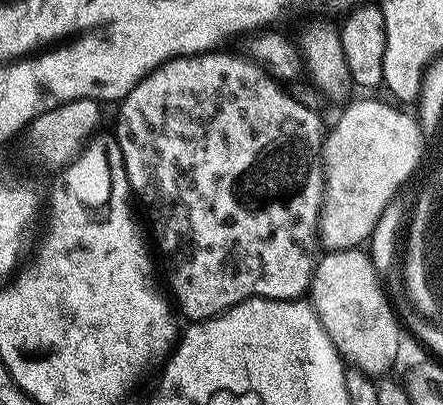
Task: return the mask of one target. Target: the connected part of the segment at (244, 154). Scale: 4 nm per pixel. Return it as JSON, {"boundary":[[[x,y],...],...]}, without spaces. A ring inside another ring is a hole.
{"boundary":[[[204,53],[202,55],[182,55],[179,59],[171,59],[168,63],[163,63],[157,69],[153,69],[146,75],[142,81],[135,86],[130,93],[123,98],[118,104],[119,107],[119,136],[117,142],[121,149],[121,157],[123,158],[123,168],[127,174],[127,185],[130,194],[143,206],[143,211],[147,214],[147,223],[151,226],[151,235],[155,238],[154,250],[163,254],[163,259],[167,262],[167,283],[171,286],[170,298],[173,300],[174,306],[181,314],[187,318],[187,321],[202,321],[204,319],[213,319],[223,311],[227,311],[231,307],[236,307],[238,303],[244,303],[246,299],[297,299],[308,294],[311,286],[311,278],[315,273],[315,264],[317,262],[317,240],[320,238],[319,225],[322,217],[324,191],[326,189],[326,181],[324,179],[323,165],[323,147],[325,138],[325,127],[319,120],[321,117],[319,111],[306,108],[299,101],[295,101],[290,96],[288,88],[284,86],[280,80],[273,78],[260,63],[255,62],[250,57],[242,59],[239,55],[219,55],[223,53]]]}

